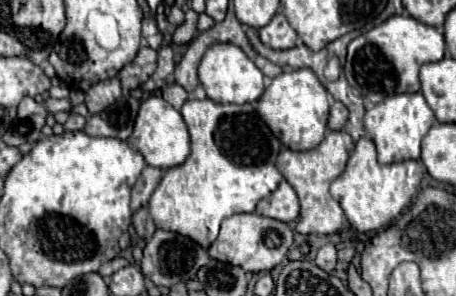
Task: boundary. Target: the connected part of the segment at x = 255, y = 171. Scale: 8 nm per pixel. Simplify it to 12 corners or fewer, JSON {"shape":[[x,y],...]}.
{"shape":[[188,99],[190,157],[150,197],[156,227],[208,249],[282,175],[250,103]]}

